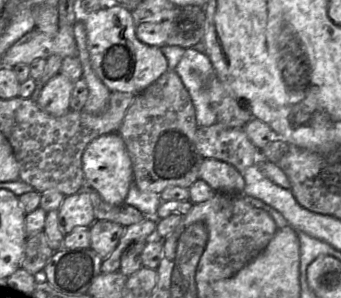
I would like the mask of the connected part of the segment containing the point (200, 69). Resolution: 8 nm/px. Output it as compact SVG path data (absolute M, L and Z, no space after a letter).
M187 48L175 71L191 96L198 127L216 123L207 92L207 80L216 76L209 57L194 48Z

